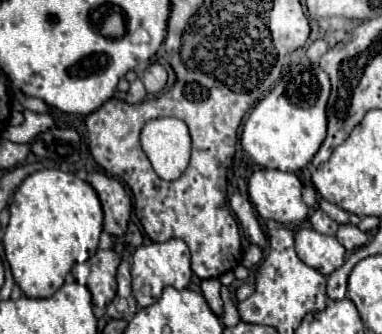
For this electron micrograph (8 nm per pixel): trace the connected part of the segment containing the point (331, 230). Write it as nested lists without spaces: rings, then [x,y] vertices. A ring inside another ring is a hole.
[[[316,209],[314,215],[310,217],[310,223],[312,227],[318,231],[318,233],[324,233],[324,235],[334,235],[338,231],[338,223],[332,221],[324,211]]]

